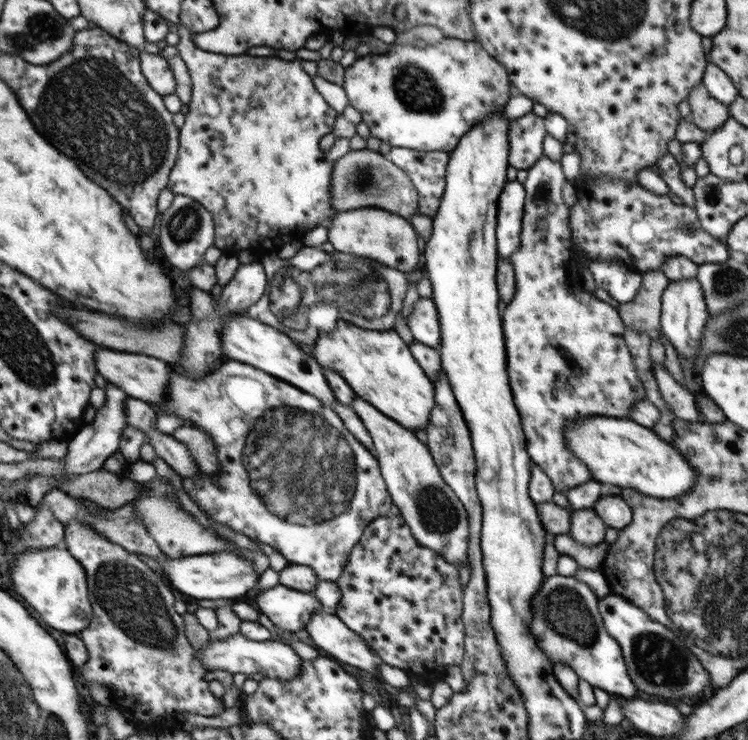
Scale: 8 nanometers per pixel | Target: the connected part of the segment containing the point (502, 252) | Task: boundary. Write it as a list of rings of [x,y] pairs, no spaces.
[[[516,179],[508,180],[498,198],[496,239],[499,258],[509,259],[520,248],[524,204],[525,186]]]

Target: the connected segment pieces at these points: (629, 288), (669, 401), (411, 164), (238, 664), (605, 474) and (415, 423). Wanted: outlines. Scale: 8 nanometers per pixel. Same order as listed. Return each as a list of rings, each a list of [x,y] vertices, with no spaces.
[[[596,260],[589,268],[596,288],[606,290],[614,300],[626,303],[638,294],[642,275],[626,268],[618,260]]]
[[[652,359],[653,375],[657,380],[661,397],[667,407],[673,412],[676,418],[685,421],[698,421],[698,410],[696,409],[697,390],[689,390],[679,384],[666,368]]]
[[[391,147],[388,159],[409,176],[418,194],[418,209],[434,219],[445,190],[445,176],[449,153],[422,152],[409,148]]]
[[[240,632],[224,640],[213,640],[202,650],[195,651],[208,672],[214,672],[214,670],[218,669],[232,673],[232,675],[242,673],[257,678],[268,677],[290,681],[290,678],[298,677],[301,668],[303,668],[303,658],[290,645],[278,640],[253,641],[246,636],[242,636]]]
[[[591,416],[580,419],[565,428],[564,438],[567,447],[586,465],[592,479],[599,483],[608,482],[620,488],[635,488],[642,494],[656,498],[676,498],[689,494],[696,480],[696,470],[682,456],[671,442],[662,440],[653,429],[640,426],[630,418]]]
[[[338,320],[337,327],[329,333],[319,332],[318,340],[314,345],[312,356],[324,369],[335,370],[352,387],[360,397],[374,405],[382,414],[401,424],[404,428],[416,433],[417,430],[426,430],[430,410],[435,405],[435,388],[429,376],[418,364],[410,352],[406,342],[395,332],[390,330],[364,330],[352,323]]]

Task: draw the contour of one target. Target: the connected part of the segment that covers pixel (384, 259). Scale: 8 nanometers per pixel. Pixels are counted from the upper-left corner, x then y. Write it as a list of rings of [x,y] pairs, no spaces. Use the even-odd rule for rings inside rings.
[[[363,207],[338,212],[328,228],[328,240],[338,252],[378,261],[380,265],[402,273],[417,270],[422,256],[423,244],[410,222],[380,208]]]

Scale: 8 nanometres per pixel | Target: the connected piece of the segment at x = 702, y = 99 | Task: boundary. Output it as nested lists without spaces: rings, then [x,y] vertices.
[[[702,82],[690,91],[686,101],[691,108],[690,120],[707,134],[718,130],[730,117],[729,107],[710,96]]]

